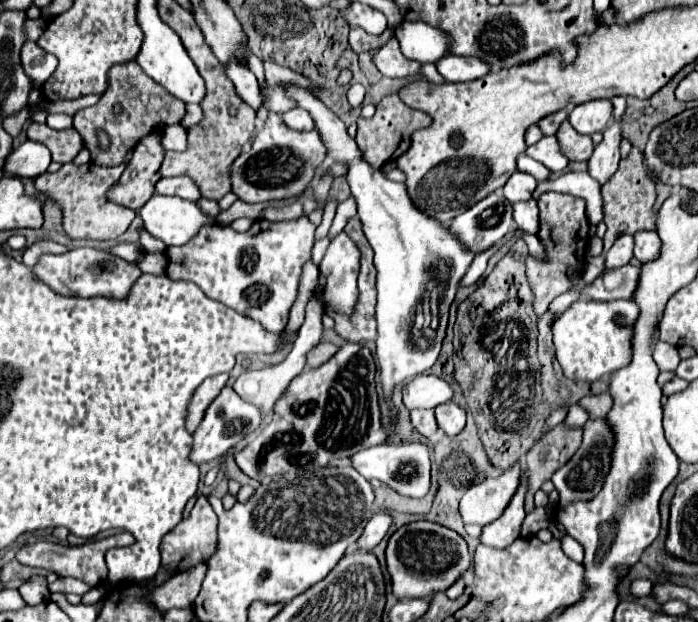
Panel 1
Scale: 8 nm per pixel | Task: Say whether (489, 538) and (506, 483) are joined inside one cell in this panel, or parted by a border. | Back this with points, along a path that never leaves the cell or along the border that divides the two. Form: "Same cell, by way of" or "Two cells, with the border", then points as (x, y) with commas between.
Two cells, with the border (483, 527), (503, 515), (505, 508), (507, 508), (513, 496), (517, 493), (522, 475), (525, 474)

